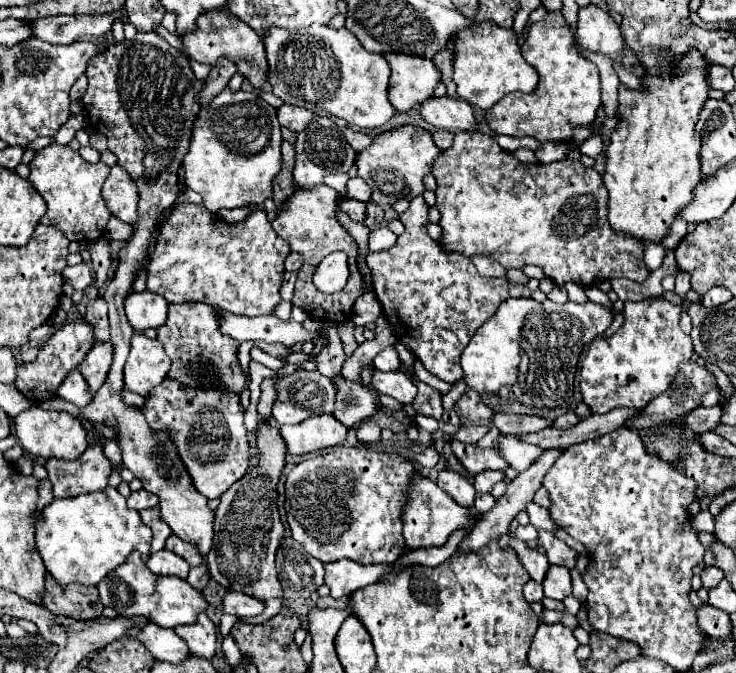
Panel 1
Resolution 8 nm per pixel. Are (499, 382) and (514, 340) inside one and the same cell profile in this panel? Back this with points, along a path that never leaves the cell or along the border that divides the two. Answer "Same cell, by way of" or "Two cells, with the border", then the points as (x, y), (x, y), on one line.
Same cell, by way of (506, 361)

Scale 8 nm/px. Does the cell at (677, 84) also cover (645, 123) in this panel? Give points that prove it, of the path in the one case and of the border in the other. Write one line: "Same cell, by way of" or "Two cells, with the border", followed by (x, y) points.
Same cell, by way of (643, 104)

